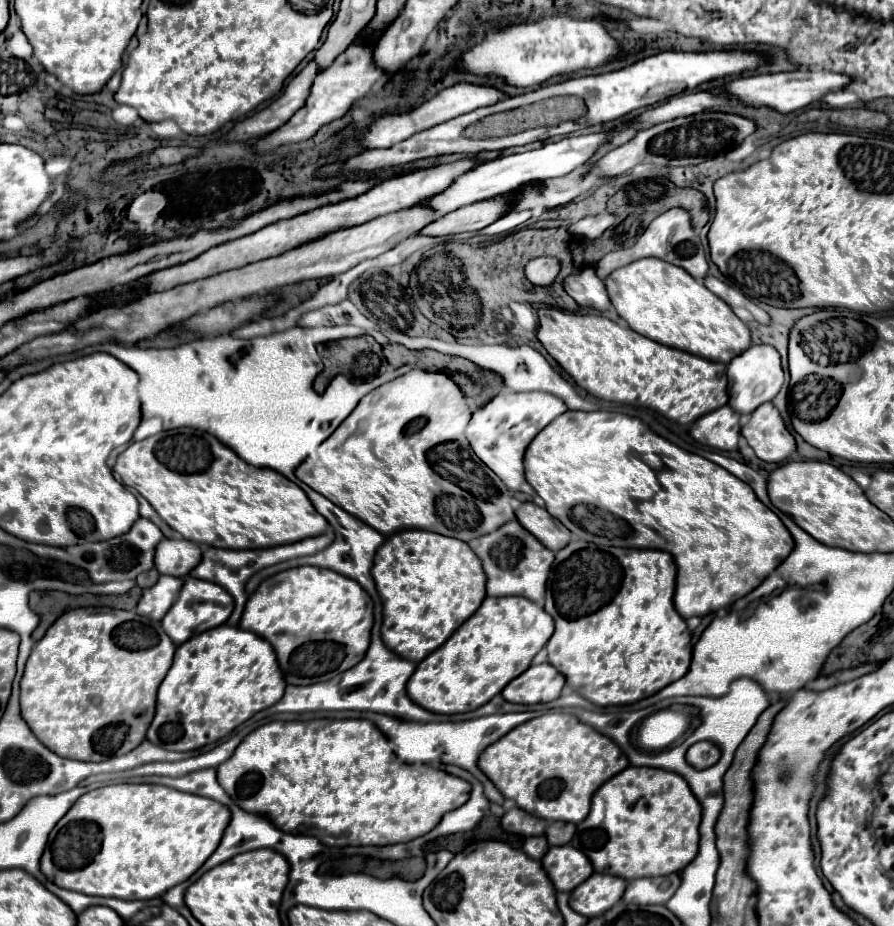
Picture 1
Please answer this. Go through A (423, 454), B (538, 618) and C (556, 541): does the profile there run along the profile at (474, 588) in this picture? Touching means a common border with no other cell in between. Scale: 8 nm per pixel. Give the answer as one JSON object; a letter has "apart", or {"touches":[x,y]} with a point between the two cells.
{"A":{"touches":[428,530]},"B":{"touches":[453,632]},"C":"apart"}

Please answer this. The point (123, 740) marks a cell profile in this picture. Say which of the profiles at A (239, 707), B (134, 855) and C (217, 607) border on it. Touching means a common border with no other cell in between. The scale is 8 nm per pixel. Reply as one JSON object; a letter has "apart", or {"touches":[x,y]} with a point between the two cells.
{"A":{"touches":[161,682]},"B":"apart","C":{"touches":[167,634]}}

